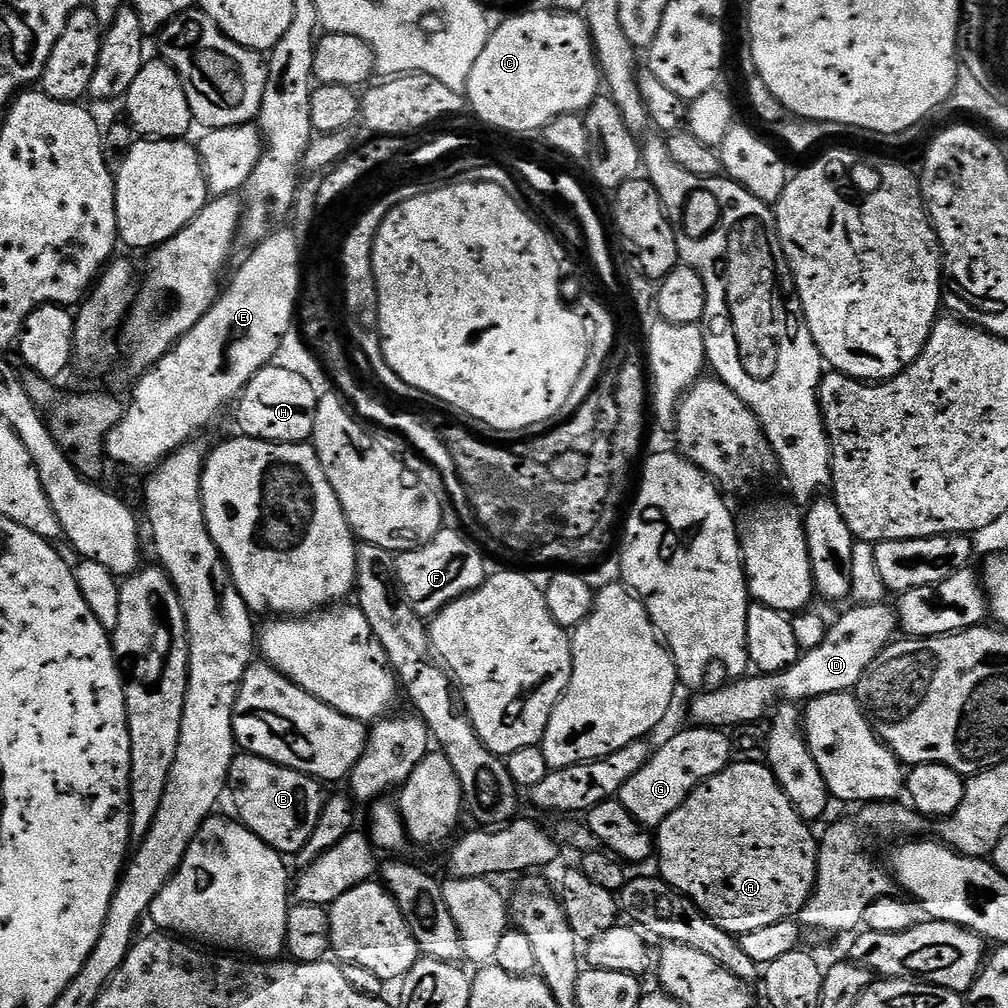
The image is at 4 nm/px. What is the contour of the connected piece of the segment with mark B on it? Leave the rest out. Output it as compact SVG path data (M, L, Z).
M247 754L237 755L233 759L232 768L228 771L228 788L230 796L232 792L233 802L236 803L235 815L239 823L281 854L298 853L302 850L302 846L306 846L306 842L310 842L310 834L314 834L314 826L318 826L318 818L326 803L326 795L324 796L323 790L320 789L323 788L321 781L308 776L305 772Z

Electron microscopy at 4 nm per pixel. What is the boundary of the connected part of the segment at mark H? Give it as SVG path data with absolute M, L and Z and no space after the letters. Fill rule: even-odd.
M269 366L258 370L254 378L238 397L236 408L236 424L243 435L249 436L251 440L267 440L269 444L303 444L311 441L314 430L314 414L316 413L316 401L318 391L300 372L292 368L276 368Z

